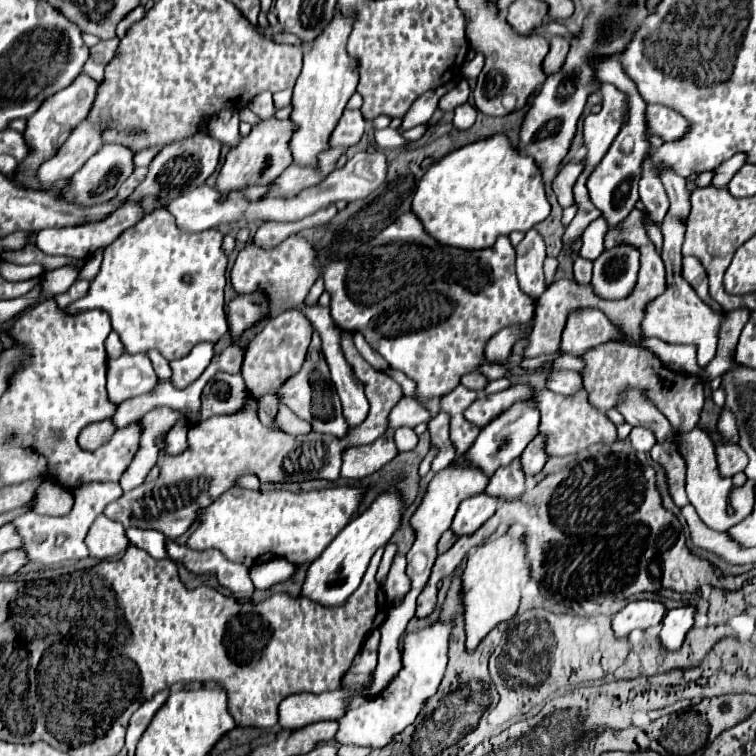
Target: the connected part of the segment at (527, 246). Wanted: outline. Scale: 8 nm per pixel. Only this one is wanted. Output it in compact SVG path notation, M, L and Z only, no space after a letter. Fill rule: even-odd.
M528 230L524 240L516 246L516 274L524 294L540 298L546 289L543 272L546 246L536 230Z

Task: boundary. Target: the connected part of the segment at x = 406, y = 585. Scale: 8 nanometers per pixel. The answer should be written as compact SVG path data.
M396 555L390 572L386 576L386 582L382 584L386 598L394 604L394 600L400 600L410 592L410 578L406 576L406 557L405 555Z

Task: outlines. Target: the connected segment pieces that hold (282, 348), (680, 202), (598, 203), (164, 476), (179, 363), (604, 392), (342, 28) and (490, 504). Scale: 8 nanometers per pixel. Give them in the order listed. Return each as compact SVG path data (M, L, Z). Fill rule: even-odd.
M291 308L284 310L282 314L270 318L262 332L254 336L254 340L246 348L244 364L242 364L242 376L246 380L248 392L258 398L266 392L272 392L274 388L280 388L298 368L302 366L306 358L306 350L312 336L312 324L300 310Z
M668 172L662 176L662 184L668 192L670 198L670 210L660 226L662 236L664 236L664 246L662 246L662 262L666 268L666 290L658 298L650 300L644 308L644 318L640 324L640 332L646 338L660 338L668 344L696 344L698 346L698 364L708 364L714 358L716 352L716 342L718 342L718 330L724 320L724 314L714 314L702 300L698 300L696 292L682 280L682 236L684 236L684 218L688 218L690 212L690 194L686 190L686 180L680 176L674 176L674 172Z
M612 56L612 58L596 60L594 68L596 68L596 78L600 82L614 84L616 88L622 88L622 92L630 96L630 118L626 122L626 128L622 128L622 132L616 136L614 144L610 146L610 152L606 152L606 156L600 160L600 164L592 170L592 174L586 180L590 202L598 210L602 210L602 216L608 220L608 226L614 228L630 214L630 210L638 202L638 182L642 178L642 164L650 156L650 142L648 142L650 132L646 128L647 105L639 94L636 84L622 70L618 58Z
M342 334L342 350L352 366L356 378L364 384L364 394L370 402L368 418L348 428L344 438L330 434L310 432L306 436L290 436L274 432L260 424L254 412L254 402L248 400L242 412L234 416L212 416L202 424L188 430L188 448L178 456L164 456L158 460L160 476L154 482L144 482L138 488L124 492L116 502L108 504L104 514L110 520L118 520L124 528L152 528L166 538L182 536L198 518L198 510L210 506L226 490L234 488L236 480L246 474L256 474L260 482L304 482L304 480L338 480L342 466L342 452L346 448L372 444L384 436L388 428L390 410L402 400L402 386L386 372L374 370L356 350L352 336ZM284 466L284 468L282 468Z
M198 344L188 356L170 362L172 384L180 390L190 386L208 368L208 364L212 362L212 356L214 356L214 346L212 344Z
M602 344L600 348L594 348L582 356L586 360L586 372L582 372L584 388L588 390L588 402L594 408L600 408L602 412L608 408L614 408L618 404L618 392L622 388L646 388L650 392L650 398L654 404L658 404L658 410L670 420L674 432L686 434L698 424L698 416L702 410L704 394L702 394L702 382L696 374L678 374L662 368L658 364L658 358L652 352L646 352L640 346L628 346L628 344Z
M336 10L328 28L304 52L304 66L294 86L294 96L292 96L294 110L290 116L290 120L298 126L298 130L294 132L290 140L290 150L292 150L294 162L298 164L316 164L316 156L330 148L328 146L330 132L338 124L346 108L346 102L356 92L358 58L346 52L346 40L352 32L354 18L356 18L354 14L344 16L340 10Z
M480 492L480 494L466 498L458 506L458 512L456 512L454 522L452 522L452 530L458 536L470 536L496 512L498 504L500 504L500 500L486 494L486 492Z

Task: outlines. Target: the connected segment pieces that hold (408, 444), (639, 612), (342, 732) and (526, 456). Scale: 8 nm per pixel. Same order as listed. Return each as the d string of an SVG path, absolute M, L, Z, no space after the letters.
M399 428L395 433L395 442L399 452L414 450L414 446L418 442L418 436L414 434L412 428Z
M636 600L624 606L612 620L612 630L616 636L628 636L632 630L646 630L658 626L664 618L664 604L658 600Z
M450 622L430 624L421 631L407 634L402 646L402 668L398 676L388 684L378 698L348 710L346 716L338 720L338 732L334 740L340 744L384 748L386 744L392 742L396 734L410 726L416 720L418 712L426 706L426 702L438 692L448 662L450 634L452 634Z
M538 434L524 450L524 454L520 456L522 458L522 468L526 472L526 476L534 476L538 474L546 460L548 460L548 454L546 454L546 436Z

